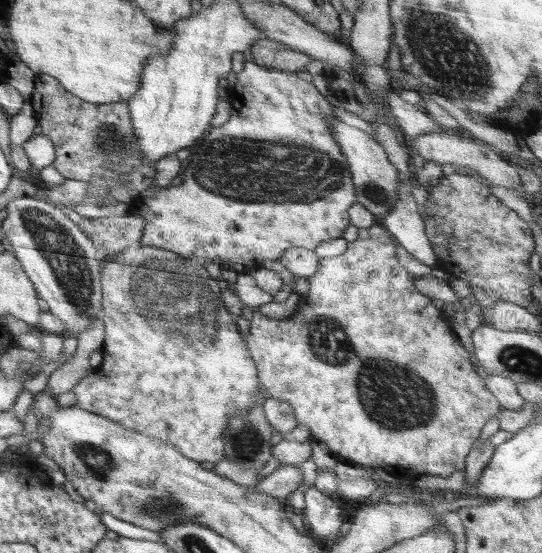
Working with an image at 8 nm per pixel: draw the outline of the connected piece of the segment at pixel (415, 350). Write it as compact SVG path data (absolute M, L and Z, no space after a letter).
M379 222L367 229L359 228L357 239L348 243L347 251L343 255L321 259L317 273L308 278L309 293L301 296L293 315L277 321L255 310L251 317L249 336L244 336L244 342L256 363L262 391L270 398L288 401L298 423L307 425L311 429L311 439L326 443L334 456L360 467L383 469L401 479L415 478L422 474L439 475L445 478L457 470L464 469L466 457L477 442L481 429L491 416L500 411L500 401L485 388L484 381L477 374L470 348L464 348L460 341L455 339L456 335L449 327L447 319L445 318L445 321L441 319L444 317L443 311L436 308L431 299L421 295L417 288L413 287L414 280L411 275L397 261L397 246L394 237Z

